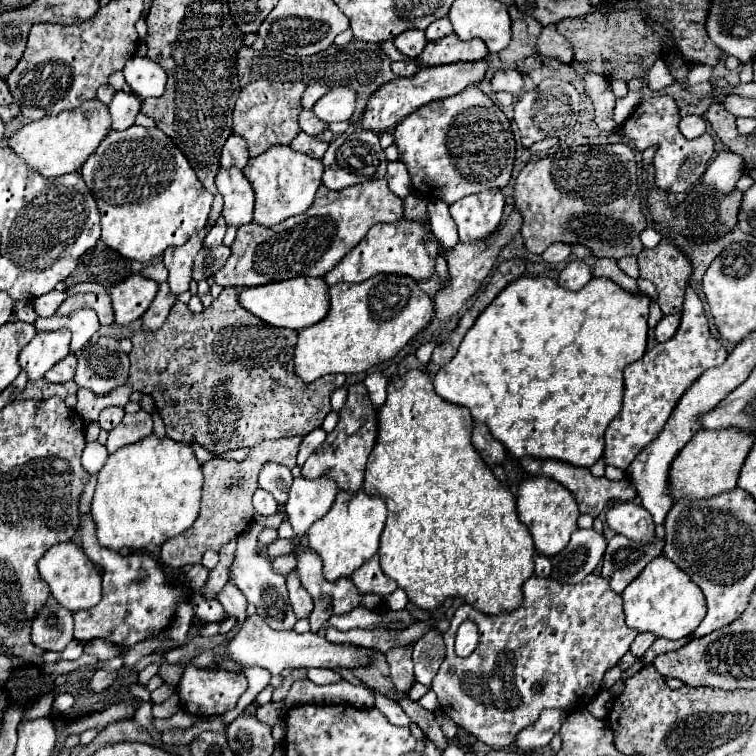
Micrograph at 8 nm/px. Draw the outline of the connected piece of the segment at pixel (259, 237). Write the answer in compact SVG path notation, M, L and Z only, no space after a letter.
M385 178L337 192L321 186L307 212L291 216L275 228L263 228L255 222L241 226L231 256L213 278L219 286L261 286L297 276L323 276L363 240L373 224L395 224L399 220L403 220L403 200L387 188Z

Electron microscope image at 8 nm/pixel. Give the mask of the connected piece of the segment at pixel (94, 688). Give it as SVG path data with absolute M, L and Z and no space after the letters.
M97 670L97 672L93 674L93 678L89 680L87 688L89 688L91 692L103 692L105 688L109 688L109 686L113 684L115 676L117 676L117 674L109 674L109 672L105 672L105 670Z

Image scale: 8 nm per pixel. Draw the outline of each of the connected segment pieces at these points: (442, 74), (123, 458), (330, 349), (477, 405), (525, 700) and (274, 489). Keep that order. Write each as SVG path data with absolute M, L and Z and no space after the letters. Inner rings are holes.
M467 62L467 64L445 64L445 66L433 66L433 68L421 68L415 76L411 78L397 78L391 80L387 84L383 84L381 88L377 88L369 100L367 106L363 110L363 116L359 120L359 126L363 130L371 130L371 132L383 132L387 128L397 126L403 118L407 118L411 112L415 112L417 108L439 100L439 98L447 98L453 96L461 90L465 90L469 84L475 84L483 78L487 70L487 64L481 62Z
M153 434L109 454L97 474L91 502L99 544L115 552L121 548L143 550L149 544L161 546L165 540L183 534L199 514L201 484L201 464L191 446L171 438L157 438Z
M377 274L359 284L339 282L329 288L327 316L303 328L295 344L295 374L313 382L325 374L357 374L393 358L433 318L433 302L411 276Z
M523 276L515 282L511 282L501 294L499 298L495 298L487 310L477 318L477 322L471 326L471 330L467 332L467 336L463 338L457 354L453 356L453 360L445 366L441 366L435 372L433 378L433 386L435 392L453 404L465 406L471 410L473 420L477 424L485 424L489 426L491 434L495 438L499 438L499 442L505 444L505 448L515 456L515 458L551 458L551 460L561 460L567 462L571 466L583 466L589 468L591 464L595 464L595 460L601 458L603 454L603 434L609 426L609 422L619 414L621 410L621 396L623 396L623 368L635 360L639 360L645 354L645 344L647 344L647 314L649 314L649 296L633 296L629 292L625 292L623 288L619 288L615 282L611 282L609 278L593 278L585 288L581 288L579 292L569 292L565 288L561 288L555 280L551 278L533 278L533 276Z
M597 574L585 576L579 584L559 584L553 578L531 576L523 582L521 592L523 602L509 614L489 616L469 604L461 604L451 618L449 630L443 634L447 654L433 678L433 692L437 694L443 712L449 714L457 726L469 730L491 748L509 746L517 732L535 724L547 708L565 712L585 708L601 690L603 674L629 652L629 646L637 636L635 630L625 626L621 596L611 592L607 580ZM463 620L473 620L479 626L479 644L467 658L459 658L453 650L455 632Z
M267 462L267 464L263 464L263 468L259 472L259 488L271 492L279 504L287 502L291 482L293 482L291 470L283 464Z

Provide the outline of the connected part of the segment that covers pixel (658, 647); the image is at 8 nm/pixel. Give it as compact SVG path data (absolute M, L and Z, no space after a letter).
M657 638L653 644L651 644L651 648L645 652L645 656L643 656L643 662L645 664L649 664L649 662L653 662L655 660L655 656L659 656L659 654L665 654L665 652L671 652L671 650L677 650L677 648L681 648L683 644L687 644L691 638L681 638L681 640L663 640L663 638Z

